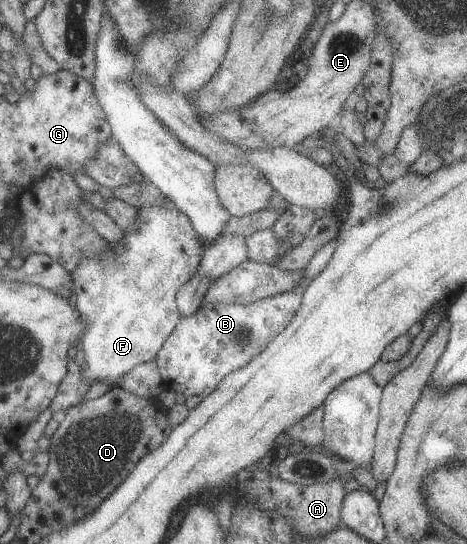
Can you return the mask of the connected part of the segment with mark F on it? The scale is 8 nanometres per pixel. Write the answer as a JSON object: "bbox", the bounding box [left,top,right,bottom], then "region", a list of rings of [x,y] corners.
{"bbox":[71,199,205,383],"region":[[[164,199],[164,205],[141,207],[131,228],[123,232],[119,240],[108,244],[109,250],[82,256],[77,268],[71,271],[75,308],[85,325],[79,337],[86,361],[81,378],[88,383],[93,379],[115,382],[134,366],[153,360],[181,318],[175,304],[176,292],[196,273],[205,248],[188,217],[179,212],[170,200]]]}

